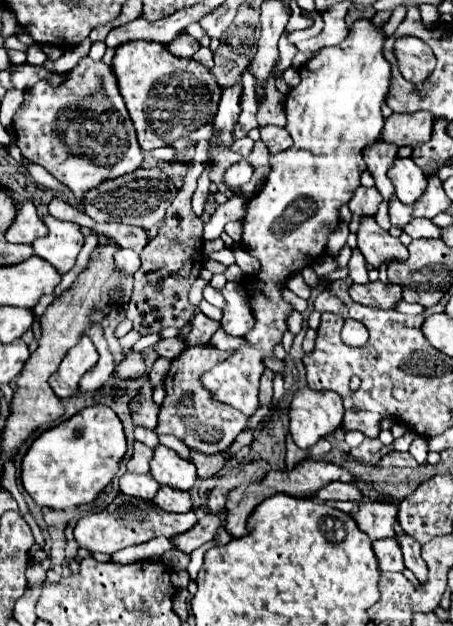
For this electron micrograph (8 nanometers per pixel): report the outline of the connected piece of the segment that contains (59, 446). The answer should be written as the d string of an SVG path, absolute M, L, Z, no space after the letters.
M106 405L86 407L68 421L44 431L22 459L22 483L40 507L68 509L92 503L112 481L122 457L126 437L118 415Z

